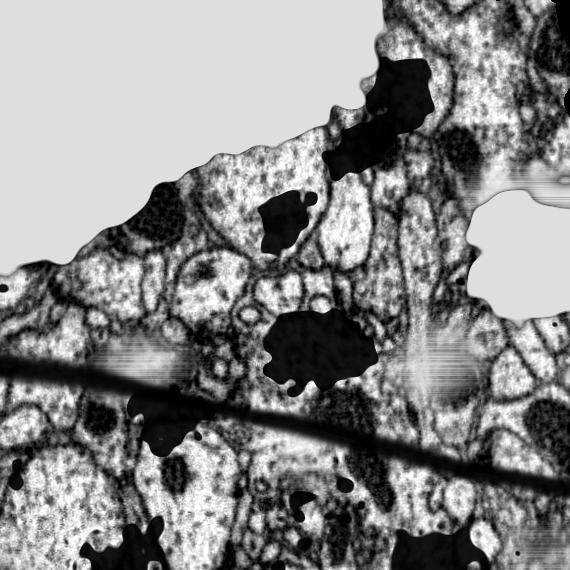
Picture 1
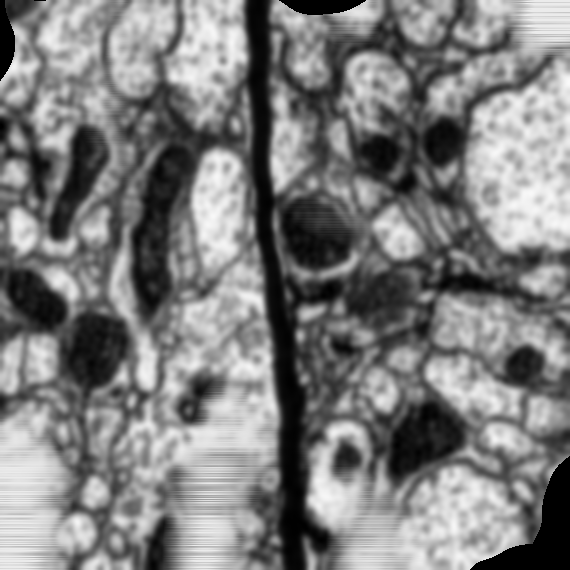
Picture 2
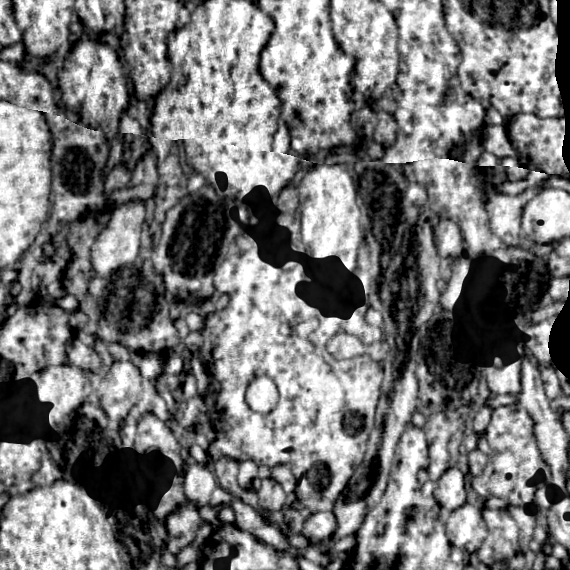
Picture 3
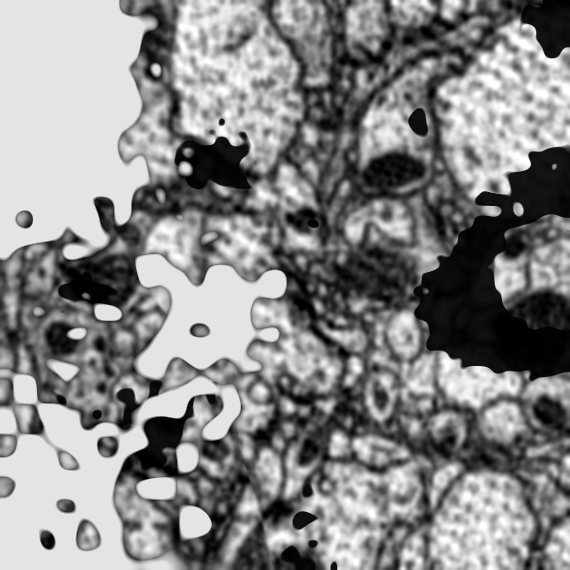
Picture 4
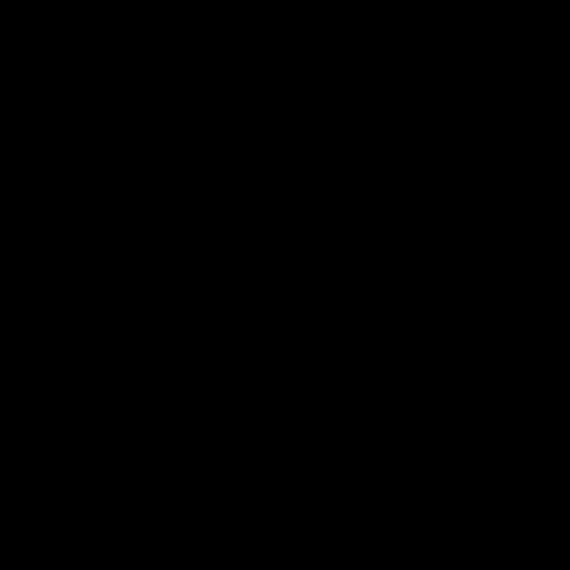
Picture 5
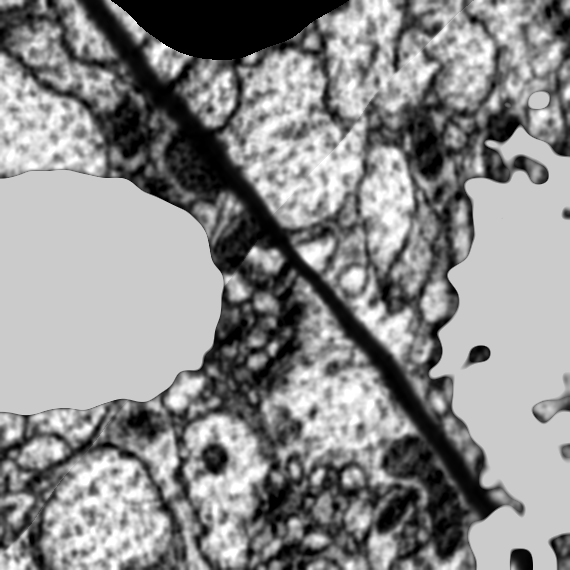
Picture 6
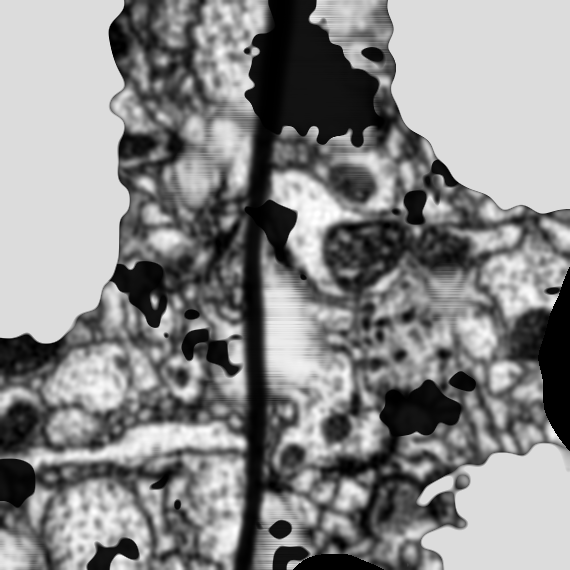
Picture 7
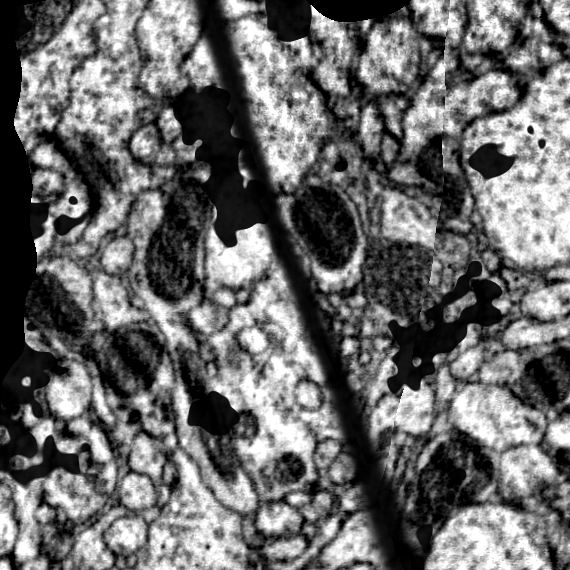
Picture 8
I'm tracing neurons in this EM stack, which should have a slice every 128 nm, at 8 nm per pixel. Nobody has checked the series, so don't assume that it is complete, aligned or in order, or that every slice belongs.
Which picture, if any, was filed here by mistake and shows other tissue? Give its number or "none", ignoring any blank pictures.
none

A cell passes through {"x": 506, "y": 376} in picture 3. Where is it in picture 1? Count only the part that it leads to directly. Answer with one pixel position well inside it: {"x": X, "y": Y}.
{"x": 508, "y": 378}

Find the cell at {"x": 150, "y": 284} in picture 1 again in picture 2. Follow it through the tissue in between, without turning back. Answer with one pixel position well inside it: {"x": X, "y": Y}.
{"x": 369, "y": 191}

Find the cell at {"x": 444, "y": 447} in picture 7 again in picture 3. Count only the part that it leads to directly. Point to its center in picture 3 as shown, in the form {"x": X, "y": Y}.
{"x": 465, "y": 527}

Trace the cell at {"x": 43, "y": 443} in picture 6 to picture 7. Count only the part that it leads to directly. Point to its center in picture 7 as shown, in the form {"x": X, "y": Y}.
{"x": 67, "y": 426}

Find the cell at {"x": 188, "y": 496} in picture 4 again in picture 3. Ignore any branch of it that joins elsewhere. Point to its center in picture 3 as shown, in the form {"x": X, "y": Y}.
{"x": 319, "y": 526}

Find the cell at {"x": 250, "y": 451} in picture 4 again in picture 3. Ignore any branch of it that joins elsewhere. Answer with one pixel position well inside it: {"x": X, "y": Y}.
{"x": 282, "y": 475}

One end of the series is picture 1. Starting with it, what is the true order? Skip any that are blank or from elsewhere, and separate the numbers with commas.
1, 6, 2, 3, 8, 4, 7

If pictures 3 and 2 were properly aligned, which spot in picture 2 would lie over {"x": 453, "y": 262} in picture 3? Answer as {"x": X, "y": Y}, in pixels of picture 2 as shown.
{"x": 88, "y": 258}

